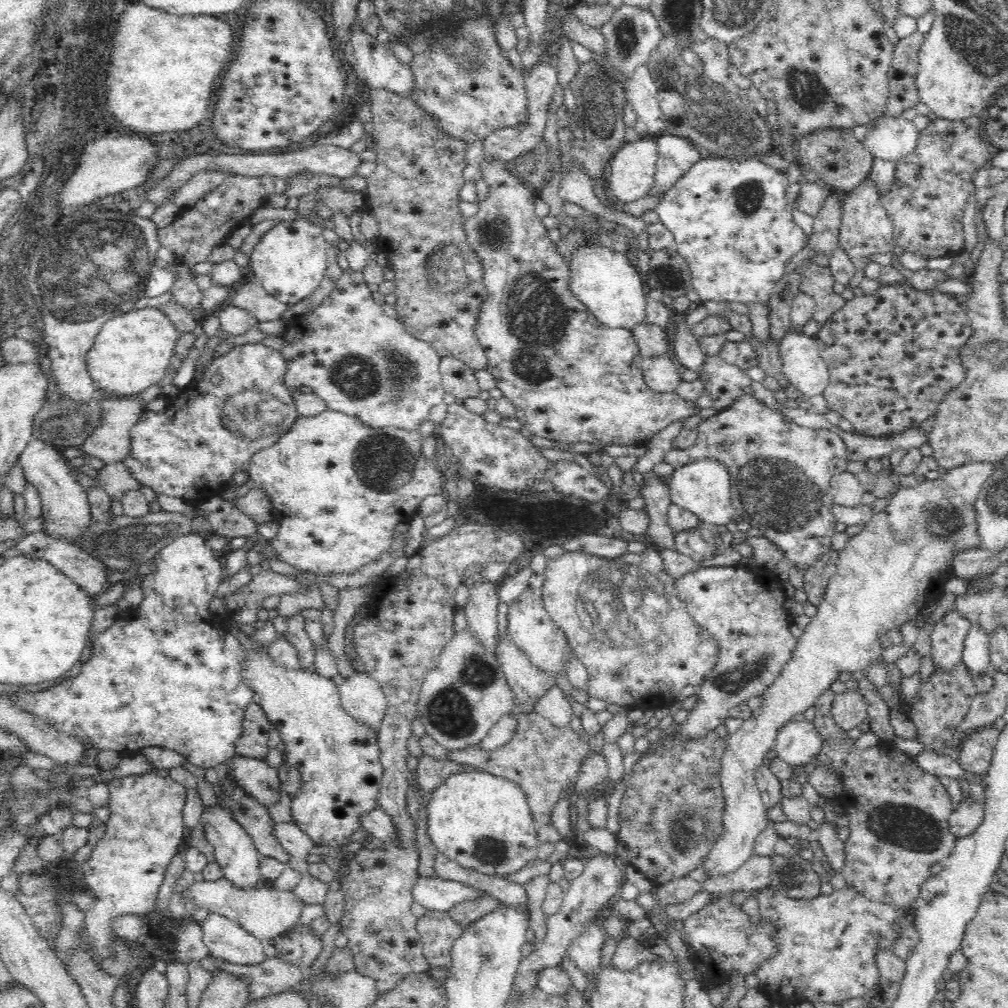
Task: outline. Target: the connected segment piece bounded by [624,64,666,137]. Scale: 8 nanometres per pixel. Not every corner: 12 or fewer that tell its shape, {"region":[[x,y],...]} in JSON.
{"region":[[646,64],[624,84],[637,119],[655,137],[666,122]]}

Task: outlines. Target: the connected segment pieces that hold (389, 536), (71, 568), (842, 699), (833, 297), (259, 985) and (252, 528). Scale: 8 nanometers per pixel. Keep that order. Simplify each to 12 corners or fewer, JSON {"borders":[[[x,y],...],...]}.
{"borders":[[[324,409],[251,458],[259,544],[352,574],[444,476],[419,430]],[[44,530],[15,548],[47,560],[90,598],[109,588],[108,568],[74,543]],[[858,691],[836,694],[834,721],[850,731],[868,720],[868,704]],[[829,266],[801,268],[801,291],[816,301],[820,327],[847,301],[834,292]],[[280,957],[216,968],[249,982],[249,1000],[290,990],[308,968]],[[216,495],[198,503],[212,532],[255,536],[258,526]]]}

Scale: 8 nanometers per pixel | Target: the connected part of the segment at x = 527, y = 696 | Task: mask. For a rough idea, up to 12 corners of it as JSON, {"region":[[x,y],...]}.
{"region":[[508,637],[496,656],[516,704],[533,709],[555,678],[531,664]]}

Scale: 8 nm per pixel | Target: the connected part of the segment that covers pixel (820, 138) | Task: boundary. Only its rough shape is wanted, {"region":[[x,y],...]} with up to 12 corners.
{"region":[[850,129],[797,138],[800,164],[831,190],[852,192],[873,155]]}

